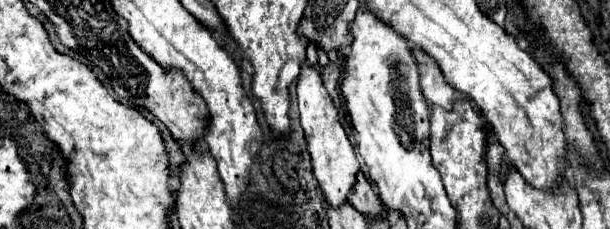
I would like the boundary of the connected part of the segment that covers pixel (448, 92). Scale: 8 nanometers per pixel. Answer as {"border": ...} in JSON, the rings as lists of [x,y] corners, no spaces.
{"border":[[[415,46],[415,58],[421,68],[419,70],[421,72],[421,88],[423,88],[423,94],[429,104],[451,110],[453,102],[457,102],[457,100],[471,100],[445,82],[443,72],[437,68],[439,64],[435,64],[435,60],[431,56],[425,56],[423,48]]]}

